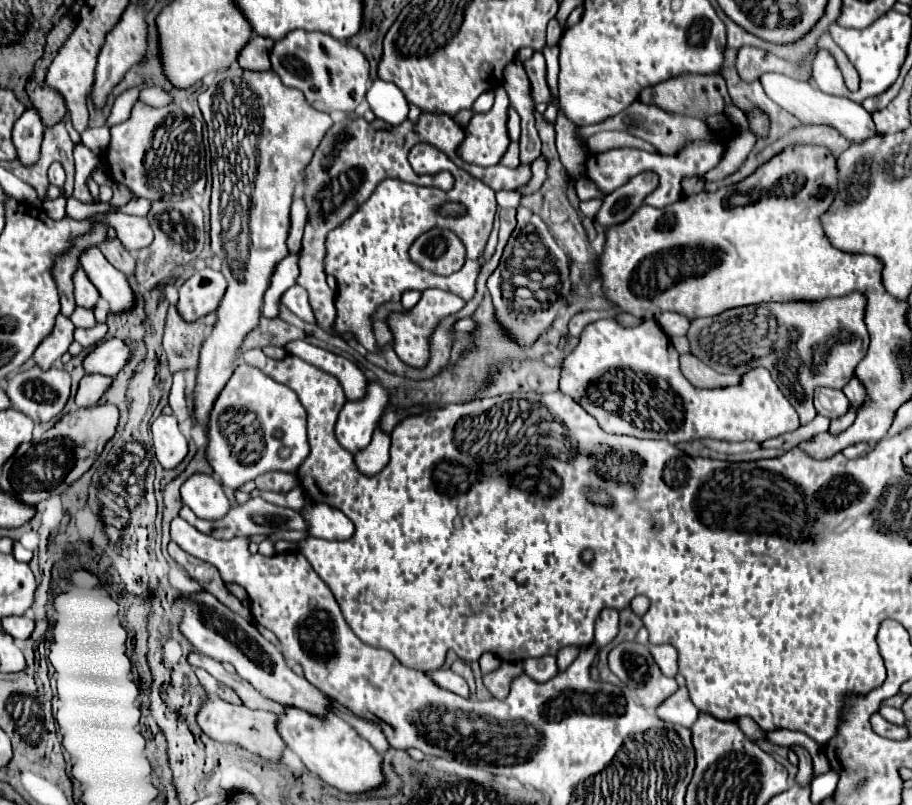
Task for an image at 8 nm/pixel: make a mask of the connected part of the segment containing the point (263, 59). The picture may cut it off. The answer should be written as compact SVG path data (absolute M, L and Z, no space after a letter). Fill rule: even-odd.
M252 37L248 45L240 51L238 63L242 69L250 71L268 71L270 69L270 49L274 41L266 37Z

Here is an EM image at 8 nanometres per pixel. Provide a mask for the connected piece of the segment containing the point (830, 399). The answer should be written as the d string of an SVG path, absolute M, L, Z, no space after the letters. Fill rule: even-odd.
M818 387L818 389L814 389L814 407L820 415L834 419L848 411L848 399L842 391Z

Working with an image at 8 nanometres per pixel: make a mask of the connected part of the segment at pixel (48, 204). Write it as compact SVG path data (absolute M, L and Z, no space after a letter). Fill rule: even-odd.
M62 195L54 200L44 201L42 207L50 217L60 219L66 215L66 201L67 199Z

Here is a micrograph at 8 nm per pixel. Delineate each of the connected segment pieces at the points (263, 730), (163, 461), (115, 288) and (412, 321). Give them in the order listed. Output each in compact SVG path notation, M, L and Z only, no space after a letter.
M208 701L198 711L198 725L206 735L220 743L234 743L246 751L252 751L264 759L280 759L284 741L276 731L276 717L268 711L252 711L244 705L232 705L226 701Z
M160 415L152 423L154 457L164 469L174 469L188 453L186 439L180 433L178 421L172 415Z
M96 247L88 249L80 259L82 259L82 269L86 271L88 279L94 283L100 297L108 301L110 313L120 315L134 309L136 295L132 287L128 285L128 279L124 277L124 273L120 273L106 261L100 249Z
M426 289L416 307L412 307L406 313L390 313L386 323L392 331L394 349L398 357L406 365L423 368L430 358L430 339L432 339L434 329L444 317L458 313L464 305L466 301L454 293L442 291L442 289Z

